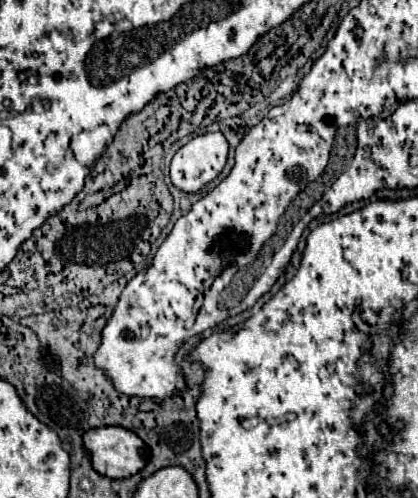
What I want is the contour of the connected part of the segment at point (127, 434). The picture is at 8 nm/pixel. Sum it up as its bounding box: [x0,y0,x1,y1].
[82,427,146,479]

